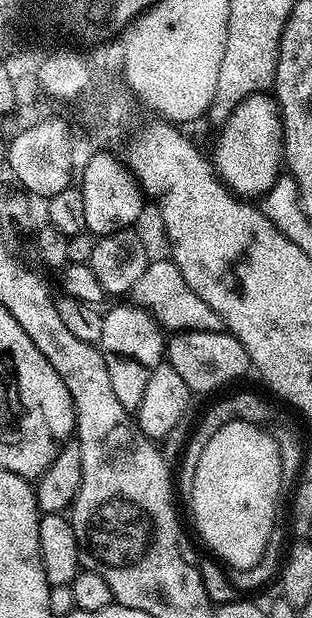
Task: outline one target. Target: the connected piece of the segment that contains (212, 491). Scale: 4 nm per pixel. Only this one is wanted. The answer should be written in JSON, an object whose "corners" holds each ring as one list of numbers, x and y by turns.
{"corners":[[235,420,226,426,222,426,222,430,218,430,218,434,214,434,214,438,210,438,210,442,206,442,206,450,202,450,202,458,198,458,198,466,194,470,194,486,190,493,190,499,192,499,192,516,196,519,196,528,200,531,201,538,208,543,208,548,212,551,209,553,232,570,250,570,254,566,258,566,258,562,268,549,267,542,270,541,271,530,277,527,278,524,278,520,276,520,276,503,280,500,280,484,282,485,284,480,282,466,280,465,282,448,278,440,275,440,266,429,267,427,259,424,251,424,241,420]]}

